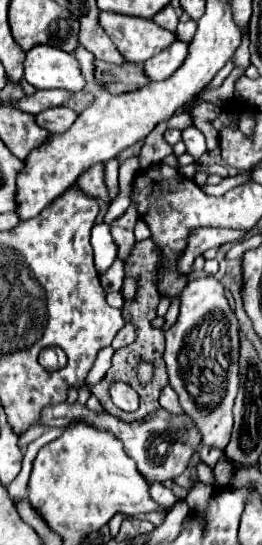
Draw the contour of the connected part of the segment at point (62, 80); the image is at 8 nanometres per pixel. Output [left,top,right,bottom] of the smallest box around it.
[24,45,84,93]

